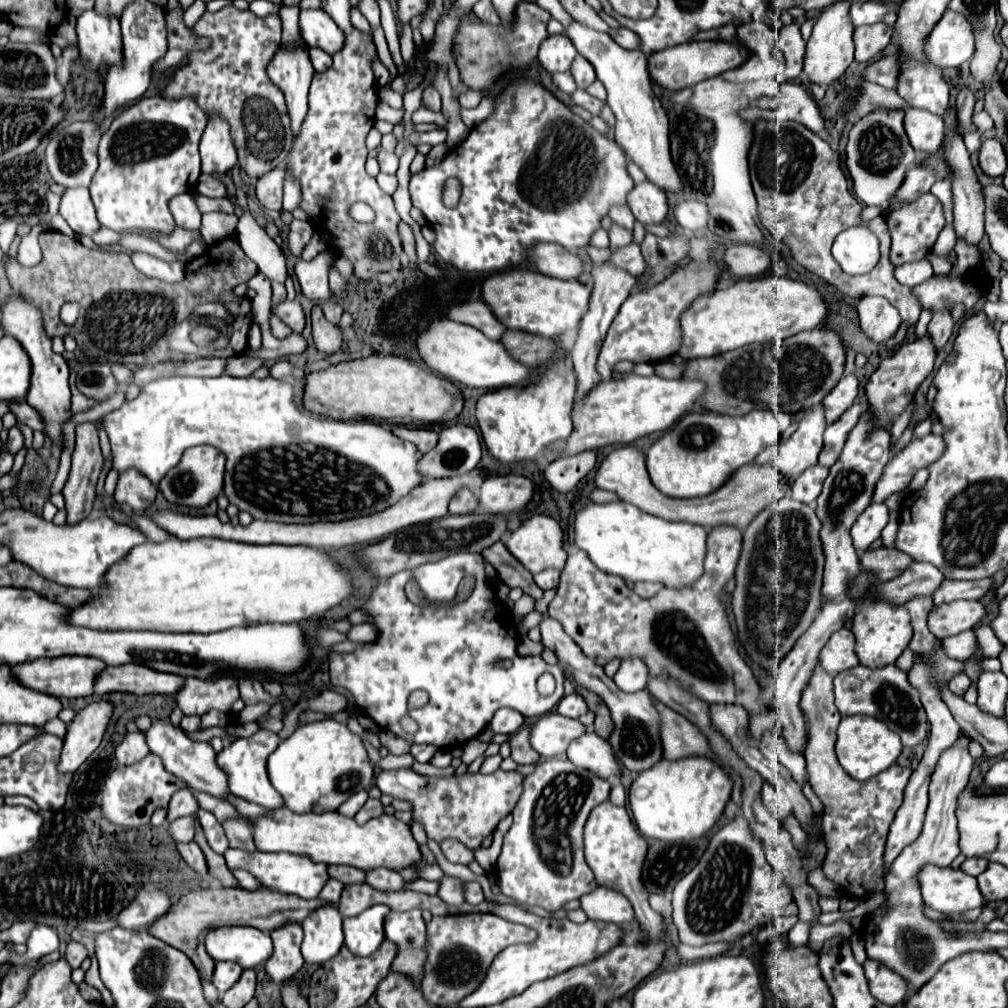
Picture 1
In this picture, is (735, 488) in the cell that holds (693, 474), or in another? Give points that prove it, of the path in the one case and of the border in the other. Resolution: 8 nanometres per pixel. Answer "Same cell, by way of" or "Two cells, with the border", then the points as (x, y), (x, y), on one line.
Two cells, with the border (656, 487), (663, 494), (673, 498), (703, 497), (721, 488), (739, 468), (757, 462)

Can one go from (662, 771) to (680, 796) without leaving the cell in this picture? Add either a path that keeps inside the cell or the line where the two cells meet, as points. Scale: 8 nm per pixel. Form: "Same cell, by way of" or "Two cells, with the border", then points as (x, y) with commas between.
Same cell, by way of (667, 784)

